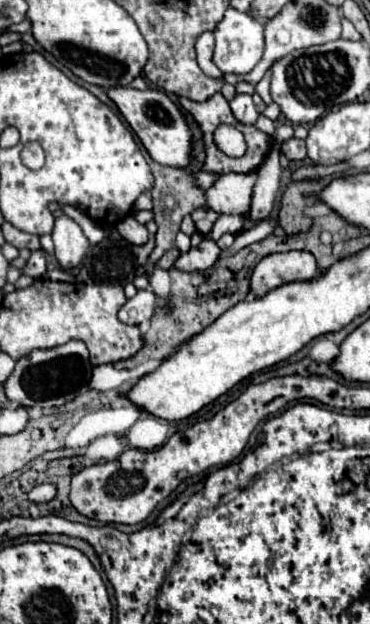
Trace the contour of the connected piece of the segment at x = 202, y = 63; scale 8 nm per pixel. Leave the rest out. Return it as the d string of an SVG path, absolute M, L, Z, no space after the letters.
M203 33L199 39L197 39L197 61L199 61L199 67L203 69L203 73L207 77L219 77L223 79L223 73L219 71L219 67L215 67L211 55L213 55L213 35L211 33Z

